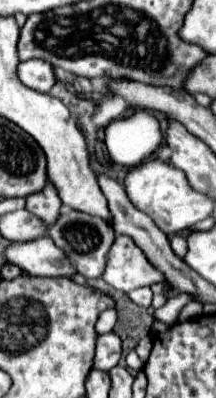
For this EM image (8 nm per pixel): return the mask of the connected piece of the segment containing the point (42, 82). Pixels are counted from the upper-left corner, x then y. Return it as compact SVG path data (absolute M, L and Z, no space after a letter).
M24 61L18 65L16 75L26 87L40 93L48 93L56 83L52 65L46 65L46 61Z

